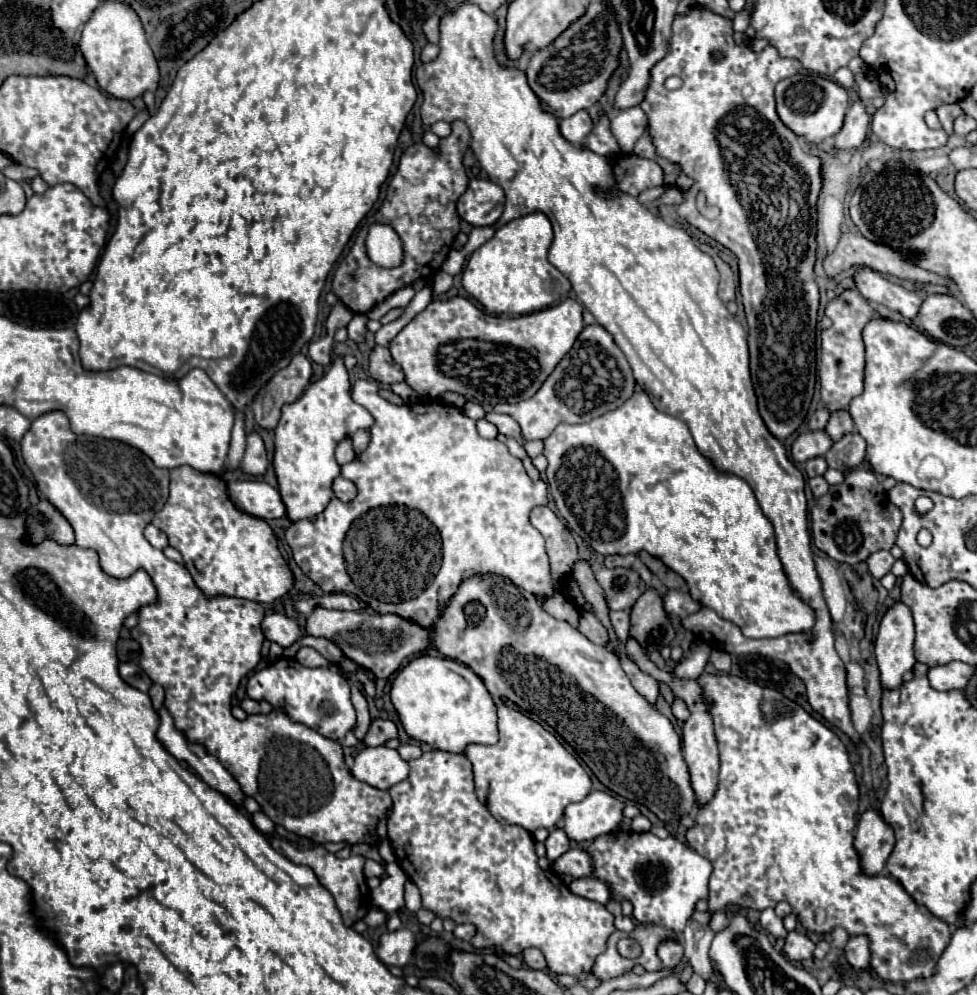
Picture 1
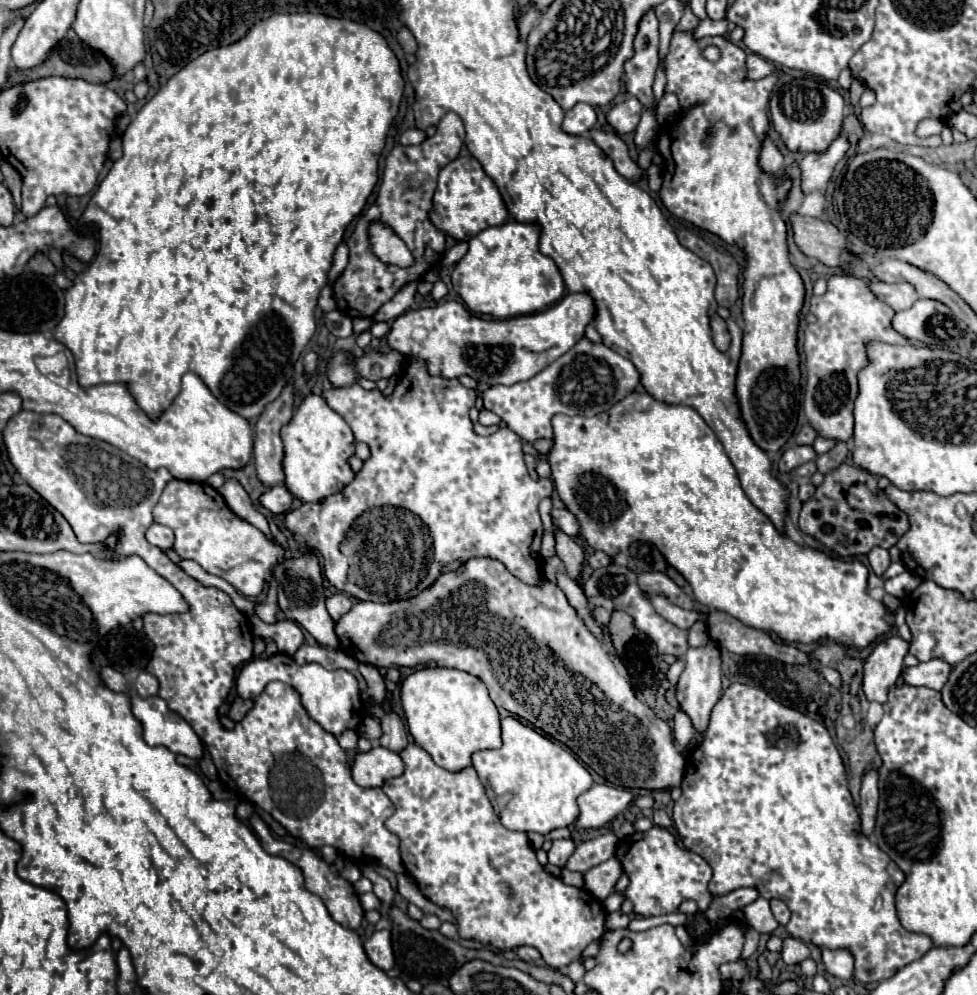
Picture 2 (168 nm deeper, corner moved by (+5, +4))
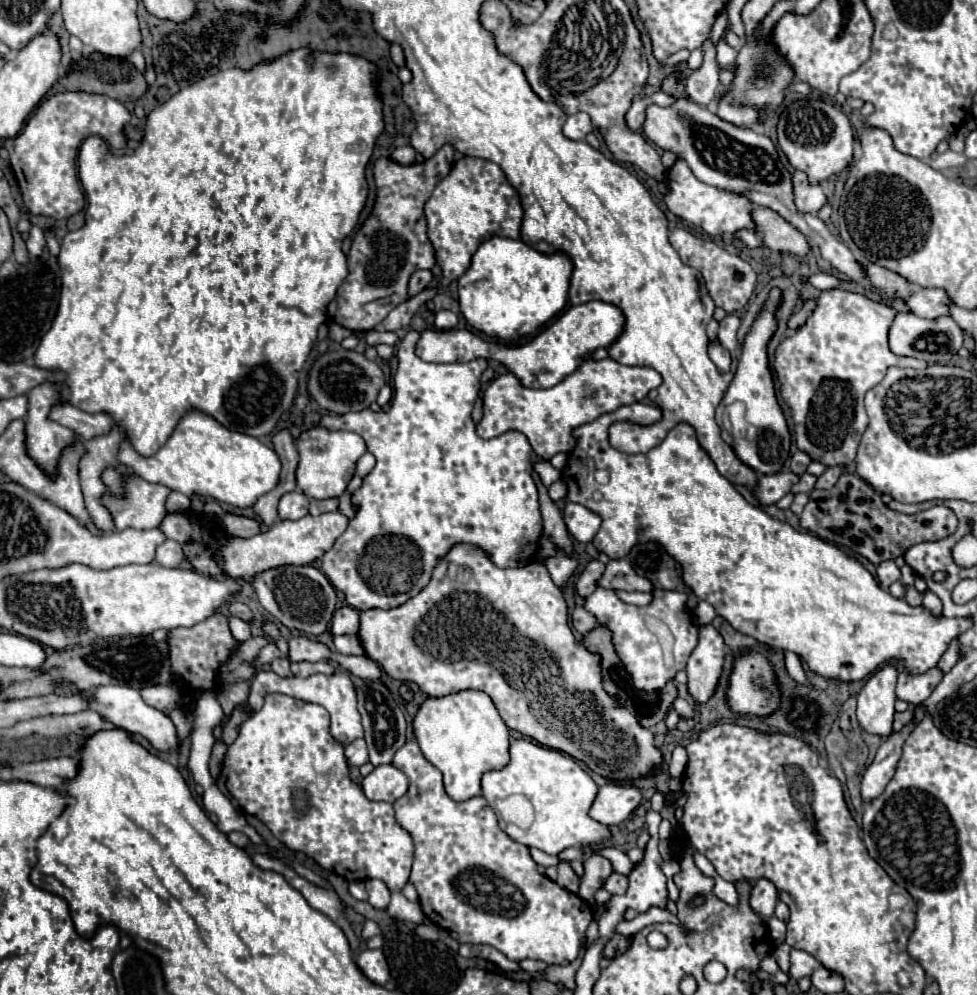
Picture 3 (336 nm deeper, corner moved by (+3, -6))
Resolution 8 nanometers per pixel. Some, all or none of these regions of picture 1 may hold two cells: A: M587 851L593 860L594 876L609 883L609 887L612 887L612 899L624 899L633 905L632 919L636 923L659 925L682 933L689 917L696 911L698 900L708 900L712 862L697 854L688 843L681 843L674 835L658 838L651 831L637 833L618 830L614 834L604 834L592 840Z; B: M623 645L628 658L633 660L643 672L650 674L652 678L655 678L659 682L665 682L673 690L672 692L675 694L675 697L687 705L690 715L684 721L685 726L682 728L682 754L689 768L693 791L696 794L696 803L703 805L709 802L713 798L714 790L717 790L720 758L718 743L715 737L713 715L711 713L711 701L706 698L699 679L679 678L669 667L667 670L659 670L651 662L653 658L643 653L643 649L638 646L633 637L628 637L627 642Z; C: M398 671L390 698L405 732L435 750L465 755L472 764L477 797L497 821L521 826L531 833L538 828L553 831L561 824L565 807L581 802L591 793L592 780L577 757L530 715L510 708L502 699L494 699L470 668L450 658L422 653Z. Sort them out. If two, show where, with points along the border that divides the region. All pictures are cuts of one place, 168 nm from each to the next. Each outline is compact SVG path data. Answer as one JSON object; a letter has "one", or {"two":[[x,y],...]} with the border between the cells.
{"A":"one","B":"one","C":{"two":[[495,699],[498,739],[493,744],[472,743],[464,751],[464,754]]}}

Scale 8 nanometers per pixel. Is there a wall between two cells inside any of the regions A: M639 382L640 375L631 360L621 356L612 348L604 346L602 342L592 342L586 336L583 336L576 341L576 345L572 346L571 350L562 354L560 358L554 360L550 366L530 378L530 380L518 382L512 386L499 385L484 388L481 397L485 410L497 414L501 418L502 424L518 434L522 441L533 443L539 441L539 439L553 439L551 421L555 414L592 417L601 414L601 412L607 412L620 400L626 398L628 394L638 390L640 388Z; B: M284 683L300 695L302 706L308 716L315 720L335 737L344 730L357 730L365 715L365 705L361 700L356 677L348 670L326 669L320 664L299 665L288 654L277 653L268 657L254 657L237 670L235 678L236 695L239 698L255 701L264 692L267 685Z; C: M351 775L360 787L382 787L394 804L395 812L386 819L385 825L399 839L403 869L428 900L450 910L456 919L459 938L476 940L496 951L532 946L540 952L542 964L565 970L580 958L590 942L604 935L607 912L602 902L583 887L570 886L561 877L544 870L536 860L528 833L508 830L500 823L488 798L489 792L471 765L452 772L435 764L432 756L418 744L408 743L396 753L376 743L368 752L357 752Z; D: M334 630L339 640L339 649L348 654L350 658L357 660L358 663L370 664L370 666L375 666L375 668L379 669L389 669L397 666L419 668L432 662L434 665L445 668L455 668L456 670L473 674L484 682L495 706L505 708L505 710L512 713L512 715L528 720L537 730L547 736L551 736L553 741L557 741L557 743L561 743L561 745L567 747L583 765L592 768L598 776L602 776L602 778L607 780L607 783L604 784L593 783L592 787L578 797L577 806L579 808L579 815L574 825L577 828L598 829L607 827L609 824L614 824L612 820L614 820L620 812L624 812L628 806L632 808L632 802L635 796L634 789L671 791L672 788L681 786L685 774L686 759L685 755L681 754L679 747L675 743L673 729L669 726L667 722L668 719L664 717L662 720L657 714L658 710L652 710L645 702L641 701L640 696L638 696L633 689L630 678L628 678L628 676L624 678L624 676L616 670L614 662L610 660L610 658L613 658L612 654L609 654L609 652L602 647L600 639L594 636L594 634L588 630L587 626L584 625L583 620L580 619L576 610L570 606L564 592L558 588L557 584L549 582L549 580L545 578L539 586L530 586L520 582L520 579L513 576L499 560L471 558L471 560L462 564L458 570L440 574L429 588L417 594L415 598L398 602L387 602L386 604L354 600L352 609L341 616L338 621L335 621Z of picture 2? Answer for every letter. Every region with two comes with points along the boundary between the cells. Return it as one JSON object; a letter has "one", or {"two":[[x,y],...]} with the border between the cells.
{"A":"one","B":"one","C":{"two":[[399,753],[398,755],[404,766],[403,771],[399,775],[388,779],[381,786]]},"D":{"two":[[607,783],[628,788],[633,792]]}}

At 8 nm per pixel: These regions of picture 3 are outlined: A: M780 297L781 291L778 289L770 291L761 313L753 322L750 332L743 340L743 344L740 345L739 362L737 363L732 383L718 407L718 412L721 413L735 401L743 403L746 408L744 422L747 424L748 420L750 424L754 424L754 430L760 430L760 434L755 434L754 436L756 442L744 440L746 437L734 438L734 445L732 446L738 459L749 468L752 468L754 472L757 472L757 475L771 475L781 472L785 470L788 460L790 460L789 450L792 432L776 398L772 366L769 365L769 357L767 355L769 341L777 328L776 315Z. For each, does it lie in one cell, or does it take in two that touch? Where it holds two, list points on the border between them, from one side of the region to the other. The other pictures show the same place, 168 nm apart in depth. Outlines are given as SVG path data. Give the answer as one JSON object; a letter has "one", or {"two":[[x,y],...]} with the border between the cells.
{"A":"one"}

